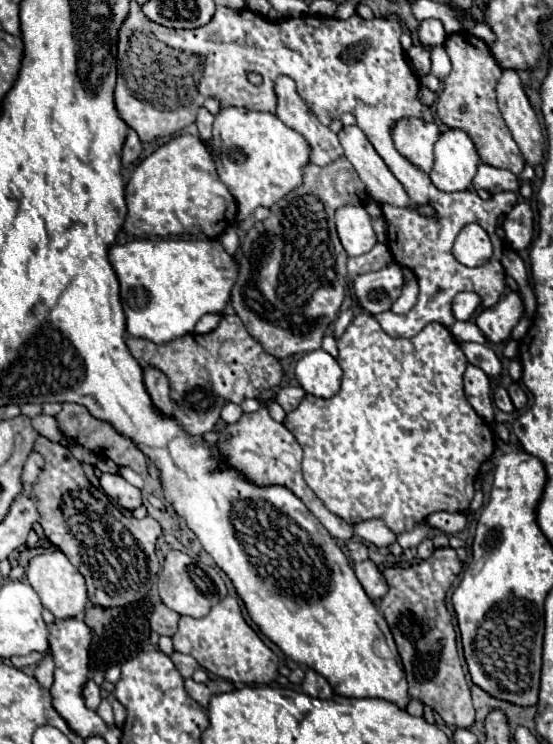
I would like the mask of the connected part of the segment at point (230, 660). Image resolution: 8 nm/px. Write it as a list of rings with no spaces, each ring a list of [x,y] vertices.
[[[227,596],[203,618],[181,616],[179,630],[173,636],[177,652],[191,654],[205,670],[233,684],[269,684],[277,678],[277,654],[263,644],[257,632],[245,622],[241,606],[235,598]]]

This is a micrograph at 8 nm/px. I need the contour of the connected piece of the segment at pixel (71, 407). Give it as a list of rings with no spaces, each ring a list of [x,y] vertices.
[[[67,402],[67,404],[63,404],[63,408],[61,408],[61,412],[55,416],[55,420],[57,420],[57,424],[59,424],[59,430],[61,430],[65,436],[73,438],[75,442],[79,442],[81,446],[93,450],[93,452],[99,454],[99,456],[111,458],[117,466],[129,466],[129,468],[133,468],[133,470],[139,472],[139,474],[143,474],[143,472],[147,470],[147,458],[145,458],[145,454],[133,444],[133,440],[131,440],[131,438],[125,438],[123,434],[119,434],[117,430],[113,430],[113,426],[109,426],[109,422],[101,422],[99,418],[93,418],[93,416],[89,414],[89,410],[85,410],[85,406]]]

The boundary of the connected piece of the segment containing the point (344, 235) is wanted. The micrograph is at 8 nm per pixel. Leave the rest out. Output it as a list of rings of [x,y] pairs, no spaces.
[[[345,206],[337,210],[339,240],[349,256],[367,254],[377,244],[377,234],[363,206]]]

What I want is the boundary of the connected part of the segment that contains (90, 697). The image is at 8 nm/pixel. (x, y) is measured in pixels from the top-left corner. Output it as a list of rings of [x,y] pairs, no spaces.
[[[91,678],[83,686],[83,698],[85,698],[85,706],[89,706],[89,710],[97,710],[101,696],[99,696],[99,686]]]

